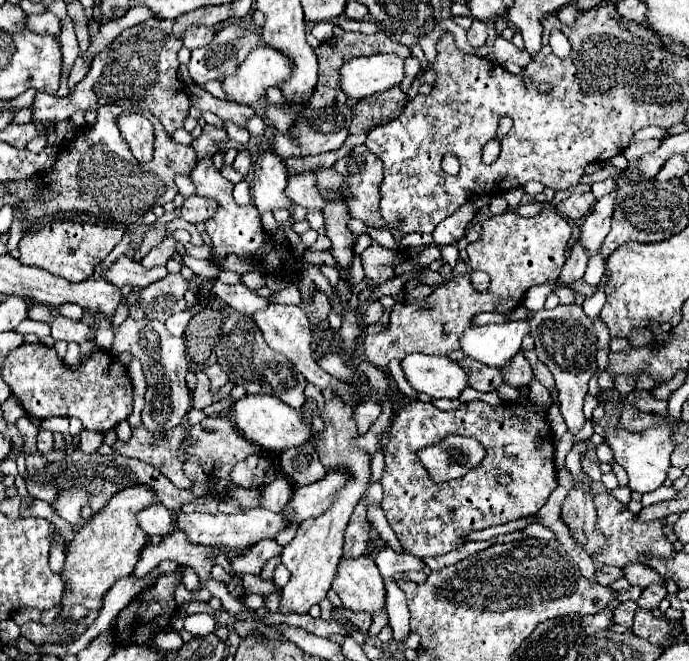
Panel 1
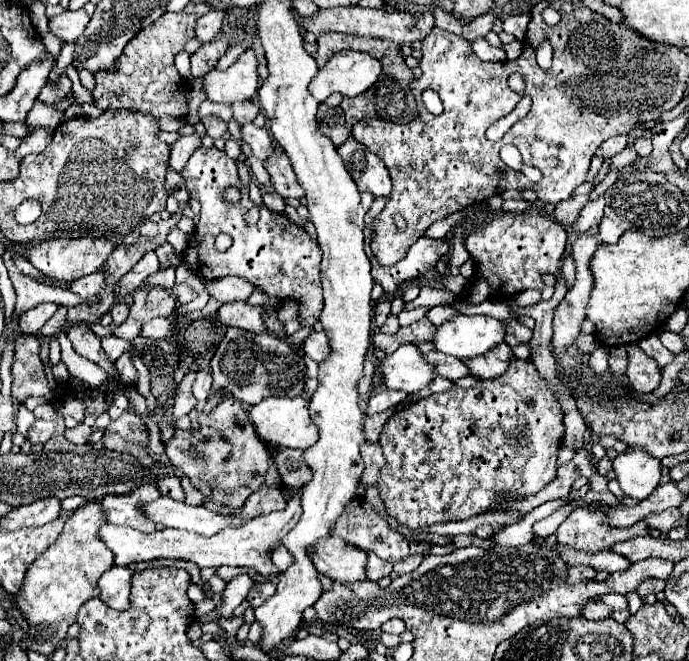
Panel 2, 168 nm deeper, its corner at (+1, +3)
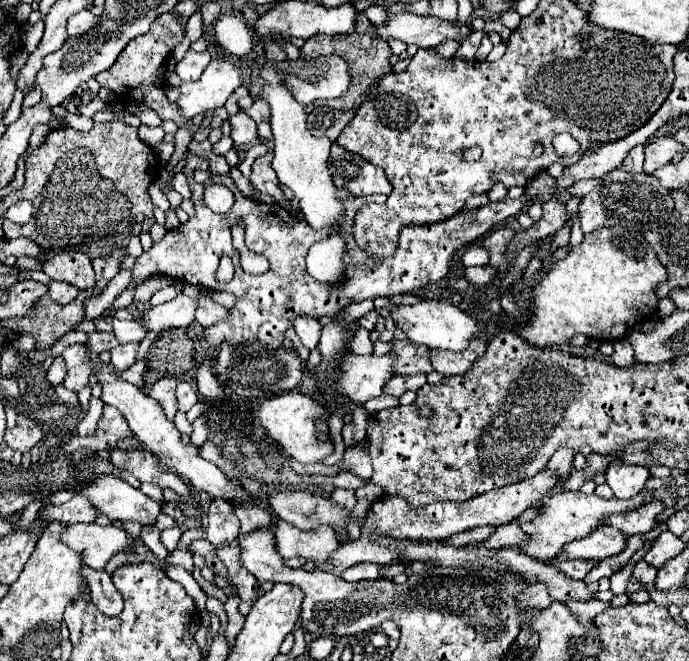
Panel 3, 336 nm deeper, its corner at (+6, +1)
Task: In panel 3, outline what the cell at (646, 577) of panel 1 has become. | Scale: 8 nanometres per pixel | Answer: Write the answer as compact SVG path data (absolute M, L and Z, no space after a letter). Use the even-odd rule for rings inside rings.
M512 521L506 525L496 527L496 531L490 535L490 539L478 543L482 547L490 547L490 549L500 549L500 547L520 547L528 543L528 535L524 535L524 531L520 531L520 521Z

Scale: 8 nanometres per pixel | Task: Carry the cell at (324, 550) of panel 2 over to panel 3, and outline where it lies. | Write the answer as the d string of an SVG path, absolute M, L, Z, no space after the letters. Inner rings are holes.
M276 519L274 535L276 535L276 549L284 559L304 557L312 563L326 563L326 559L330 559L332 553L340 547L340 541L332 527L302 531L282 519Z

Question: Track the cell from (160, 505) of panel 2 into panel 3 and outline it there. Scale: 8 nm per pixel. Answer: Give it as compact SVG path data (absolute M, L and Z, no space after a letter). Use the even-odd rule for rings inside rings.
M114 475L94 479L78 493L86 495L92 505L112 521L136 521L140 525L154 525L154 519L164 511L164 501L148 499L140 489L134 489Z

